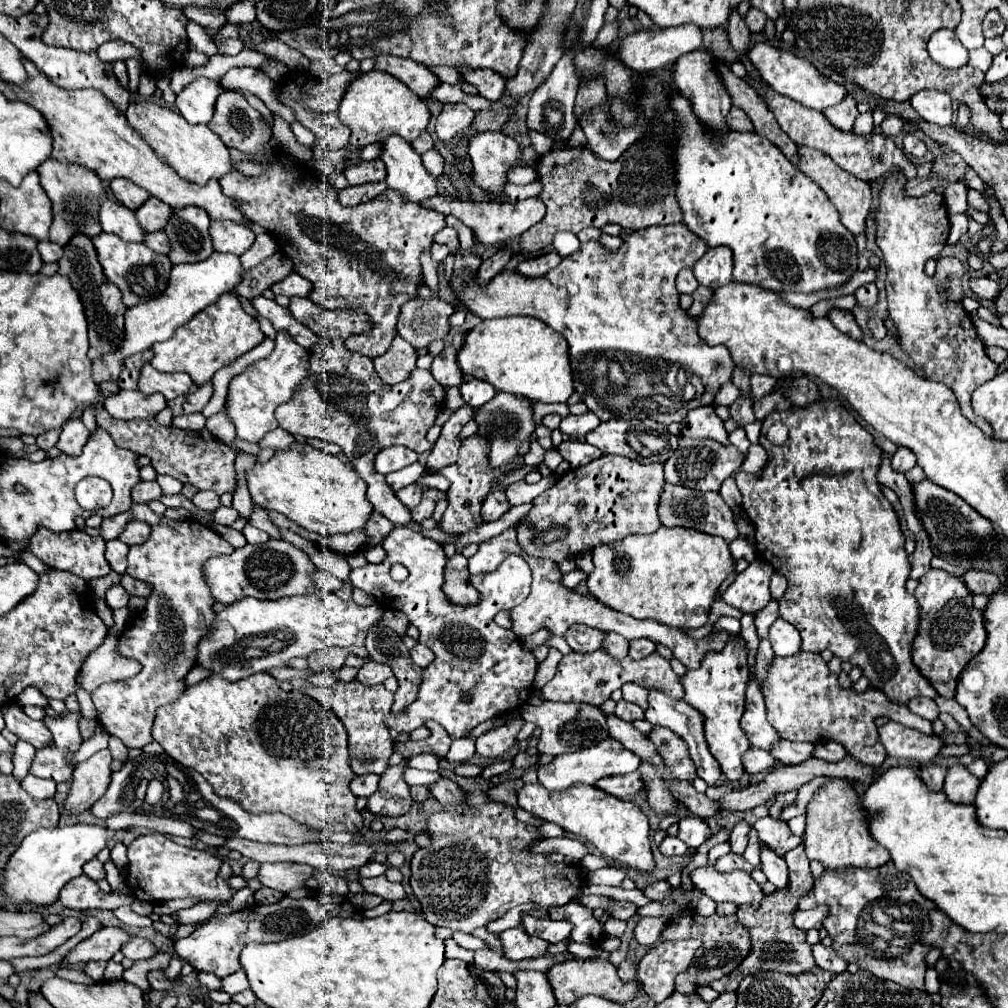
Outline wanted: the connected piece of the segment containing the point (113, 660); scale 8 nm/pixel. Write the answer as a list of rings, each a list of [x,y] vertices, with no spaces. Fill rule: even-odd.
[[[114,609],[114,631],[84,661],[78,681],[82,683],[82,687],[88,693],[94,691],[100,683],[128,679],[128,677],[134,677],[140,671],[140,665],[136,661],[116,655],[118,637],[126,631],[128,617],[130,617],[128,609]]]

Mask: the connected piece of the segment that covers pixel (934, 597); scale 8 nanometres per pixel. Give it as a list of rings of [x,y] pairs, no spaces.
[[[930,569],[914,591],[920,605],[920,627],[918,637],[912,645],[912,661],[920,673],[932,683],[932,687],[944,699],[956,695],[956,683],[968,661],[982,651],[986,645],[984,611],[976,609],[972,603],[972,593],[964,579],[950,575],[942,569]]]

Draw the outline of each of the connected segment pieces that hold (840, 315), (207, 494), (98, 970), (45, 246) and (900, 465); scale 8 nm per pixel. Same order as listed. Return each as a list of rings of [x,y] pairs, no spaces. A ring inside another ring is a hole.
[[[834,309],[834,311],[828,313],[828,319],[834,323],[834,327],[838,331],[846,333],[848,337],[852,337],[856,341],[864,339],[864,331],[858,327],[858,323],[856,323],[856,319],[854,319],[854,315],[850,311],[838,311],[838,309]]]
[[[200,491],[194,495],[192,503],[204,511],[216,511],[220,507],[220,495],[214,491]]]
[[[90,961],[90,963],[86,963],[84,973],[86,973],[86,975],[90,975],[94,981],[102,981],[104,967],[106,967],[106,963],[96,963],[96,961]]]
[[[46,241],[46,243],[38,243],[38,251],[44,259],[44,263],[54,263],[62,257],[62,247],[52,243],[52,241]]]
[[[898,447],[898,451],[892,455],[892,469],[906,473],[916,465],[916,455],[908,447]]]

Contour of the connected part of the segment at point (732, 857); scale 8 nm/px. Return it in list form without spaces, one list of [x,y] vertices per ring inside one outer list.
[[[728,853],[728,855],[724,855],[724,857],[720,857],[718,861],[716,861],[716,869],[718,871],[736,871],[736,869],[740,869],[740,871],[746,871],[746,873],[752,873],[754,871],[754,867],[742,857],[742,855],[736,855],[736,853]]]

